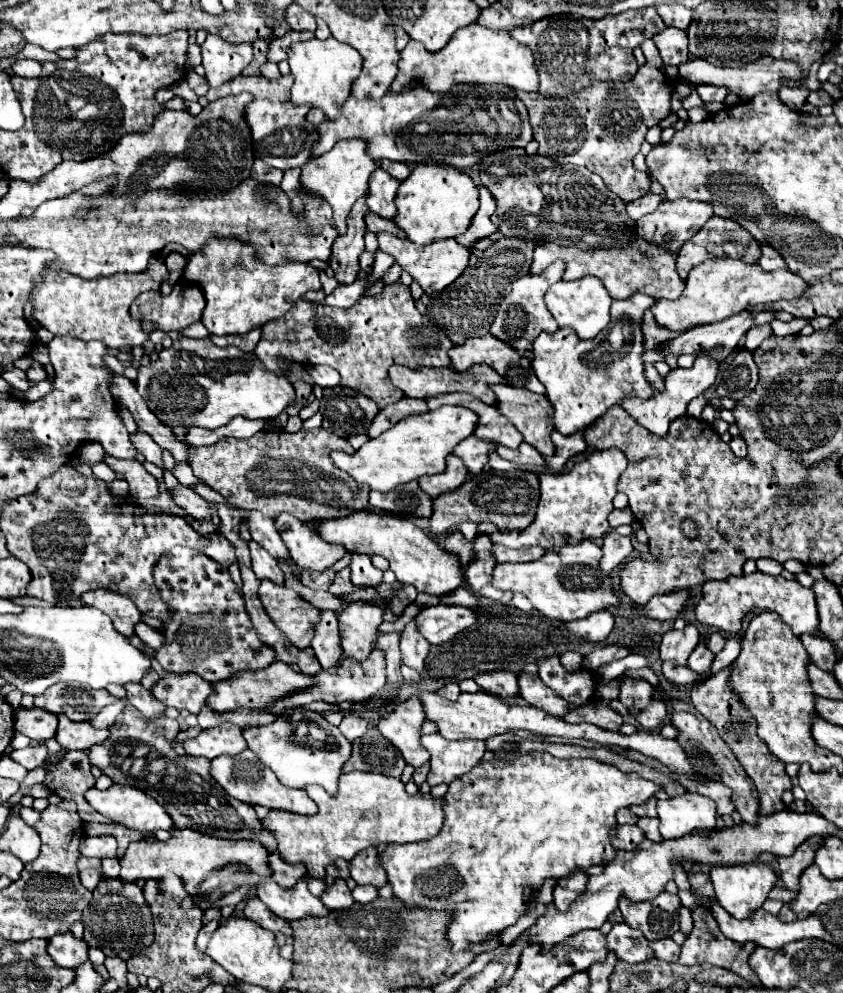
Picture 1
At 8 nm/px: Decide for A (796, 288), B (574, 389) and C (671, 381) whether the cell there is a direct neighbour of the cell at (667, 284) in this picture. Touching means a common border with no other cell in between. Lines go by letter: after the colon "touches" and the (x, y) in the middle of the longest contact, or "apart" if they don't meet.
A: touches (674, 298)
B: touches (634, 295)
C: apart

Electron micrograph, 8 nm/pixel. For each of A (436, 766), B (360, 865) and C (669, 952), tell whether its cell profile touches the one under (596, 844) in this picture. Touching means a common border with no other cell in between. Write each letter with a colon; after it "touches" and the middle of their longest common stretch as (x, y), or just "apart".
A: touches (464, 774)
B: touches (382, 868)
C: apart

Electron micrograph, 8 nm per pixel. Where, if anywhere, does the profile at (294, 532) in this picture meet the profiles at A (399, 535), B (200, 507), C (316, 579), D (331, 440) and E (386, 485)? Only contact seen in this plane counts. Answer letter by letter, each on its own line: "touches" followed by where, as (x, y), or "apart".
A: touches (325, 540)
B: apart
C: touches (315, 570)
D: touches (292, 515)
E: apart

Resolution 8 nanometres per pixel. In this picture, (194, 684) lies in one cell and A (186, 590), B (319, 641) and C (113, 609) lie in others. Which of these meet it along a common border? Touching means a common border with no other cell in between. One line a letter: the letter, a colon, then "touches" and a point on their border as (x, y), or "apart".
A: touches (190, 672)
B: apart
C: apart

